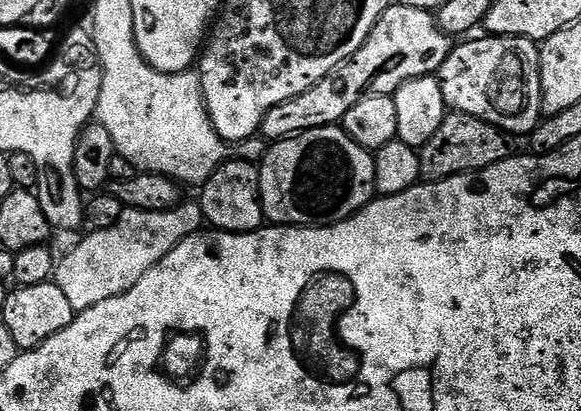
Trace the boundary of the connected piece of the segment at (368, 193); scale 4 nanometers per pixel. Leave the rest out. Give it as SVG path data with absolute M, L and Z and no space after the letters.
M341 125L321 126L305 130L302 134L295 134L288 138L283 138L281 142L273 143L269 147L266 159L258 166L258 183L260 184L260 196L262 197L262 212L267 223L275 226L331 226L333 222L342 222L345 218L350 218L358 211L364 209L375 197L374 188L374 154L371 151L360 148L352 136L344 133Z

